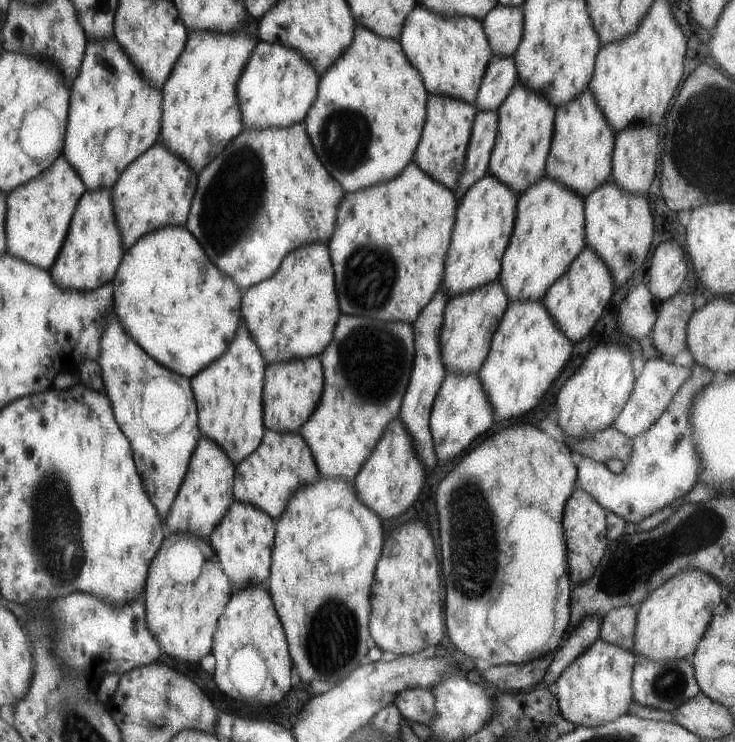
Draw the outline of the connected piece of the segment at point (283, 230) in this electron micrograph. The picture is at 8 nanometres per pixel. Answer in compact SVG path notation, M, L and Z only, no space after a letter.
M304 121L286 128L242 129L198 175L186 228L198 238L208 258L242 290L276 274L284 256L302 242L328 240L338 218L336 210L344 190L326 172L312 146Z

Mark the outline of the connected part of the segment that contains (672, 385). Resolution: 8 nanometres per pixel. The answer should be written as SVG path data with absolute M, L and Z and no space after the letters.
M662 357L648 359L645 361L642 374L634 382L628 402L614 419L612 427L632 438L646 432L666 412L668 404L672 402L672 398L676 396L676 392L688 378L690 378L690 367L676 366Z

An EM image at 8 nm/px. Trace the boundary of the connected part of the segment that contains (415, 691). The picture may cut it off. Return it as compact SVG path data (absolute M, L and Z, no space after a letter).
M408 688L396 694L394 705L398 707L404 719L420 724L428 724L432 716L436 714L434 710L434 694L428 688Z

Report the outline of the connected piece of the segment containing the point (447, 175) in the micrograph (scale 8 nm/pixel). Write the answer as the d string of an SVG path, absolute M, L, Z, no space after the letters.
M429 94L426 102L426 122L420 137L420 144L416 148L414 162L424 168L424 172L436 180L440 180L448 190L456 188L456 180L460 178L460 172L466 164L466 150L470 144L471 130L477 110L472 104L440 96Z

